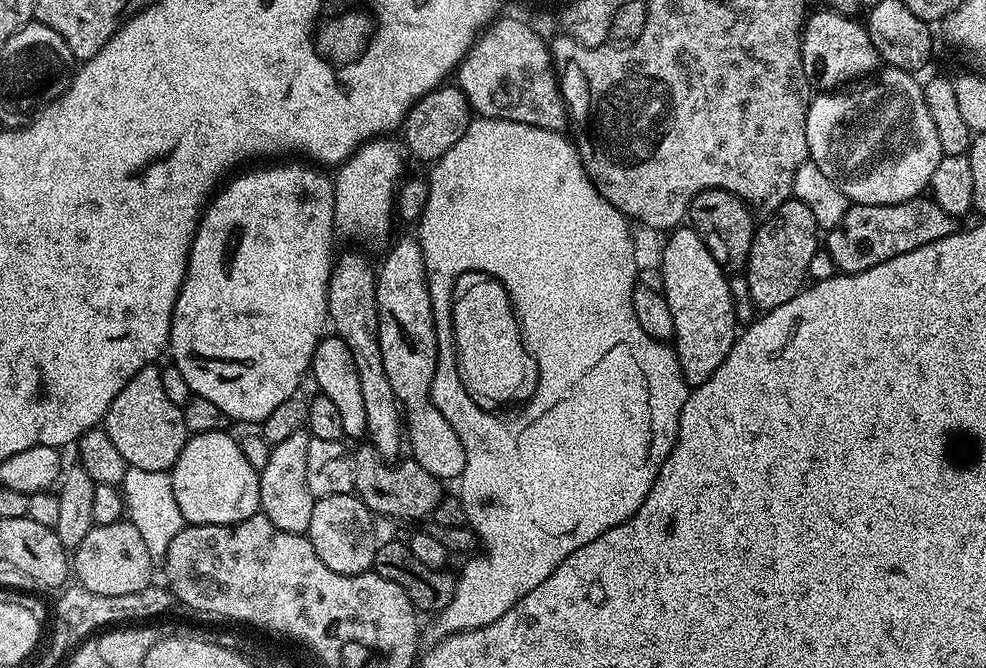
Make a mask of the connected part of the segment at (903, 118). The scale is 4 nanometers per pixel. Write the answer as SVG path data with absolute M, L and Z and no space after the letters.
M881 67L871 78L863 81L864 88L856 88L860 86L848 86L843 90L824 90L819 94L813 95L808 101L808 113L806 114L806 142L808 143L808 155L826 174L826 178L830 178L830 182L834 182L834 186L838 186L838 190L842 190L842 194L846 194L852 204L897 204L898 202L906 202L907 200L917 199L921 195L920 192L929 187L932 182L932 175L938 166L938 162L945 155L942 146L938 142L938 130L934 130L934 118L930 118L930 110L926 110L926 102L924 101L924 90L921 81L910 72L903 72L901 68Z

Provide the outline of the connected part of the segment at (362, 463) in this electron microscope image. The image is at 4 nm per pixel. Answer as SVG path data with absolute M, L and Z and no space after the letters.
M361 443L360 449L355 449L356 461L356 492L364 505L377 517L397 516L400 522L417 522L423 518L431 517L438 502L446 495L446 488L418 462L411 458L401 459L399 462L389 462L378 454L378 450L371 444Z

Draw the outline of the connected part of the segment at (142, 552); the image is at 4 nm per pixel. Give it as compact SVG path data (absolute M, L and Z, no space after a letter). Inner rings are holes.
M127 519L109 524L93 524L90 534L82 538L82 542L74 549L70 556L70 568L78 579L79 587L90 590L94 594L134 594L134 590L146 590L146 586L153 583L152 565L154 559L146 548L145 539Z

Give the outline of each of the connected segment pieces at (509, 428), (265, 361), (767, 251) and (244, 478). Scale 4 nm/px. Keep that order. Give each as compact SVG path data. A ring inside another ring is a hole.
M476 118L471 121L462 138L459 138L450 150L446 150L444 156L431 165L430 170L432 177L427 177L426 180L428 197L418 221L420 227L418 239L424 255L424 269L428 275L432 313L436 319L436 369L432 383L432 401L442 414L442 418L446 418L450 426L454 426L458 438L462 438L462 446L466 450L466 470L458 481L460 487L458 495L466 510L467 527L476 533L477 541L482 548L484 544L484 556L473 555L468 558L473 560L466 561L464 569L458 572L454 598L450 606L435 613L437 632L435 635L443 638L451 636L454 632L469 632L482 626L490 626L490 622L498 622L498 618L502 618L502 614L506 614L510 606L514 606L522 597L530 594L534 586L542 586L542 582L546 582L546 578L550 578L550 574L554 574L556 567L566 562L566 558L570 558L574 550L586 546L586 542L594 542L594 538L606 534L606 530L626 522L635 514L638 506L642 506L646 494L650 494L652 484L660 473L660 467L664 465L673 446L676 445L676 431L680 425L682 406L686 402L690 386L684 380L675 347L669 346L665 341L650 338L646 330L638 326L632 301L634 290L638 287L638 263L636 264L636 244L632 241L631 230L628 229L630 221L600 192L599 187L582 166L580 155L576 153L576 145L563 131L551 132L545 128L509 120ZM467 272L485 272L486 275L494 276L501 282L507 281L507 276L512 272L512 284L510 283L512 309L516 311L516 322L520 326L520 335L523 336L525 344L534 346L536 369L540 371L534 394L524 401L517 411L521 411L517 416L500 416L504 414L497 414L474 402L460 377L452 325L452 288L456 285L457 278Z
M272 162L269 163L272 164L269 168L249 167L247 170L237 171L209 199L192 239L192 249L188 251L188 269L184 275L178 298L174 302L174 314L172 315L170 334L168 335L167 351L170 356L172 352L171 363L186 378L191 395L201 396L210 402L214 402L214 406L218 406L218 410L222 410L222 414L227 416L229 421L245 420L246 423L254 424L254 426L265 420L282 402L295 397L300 392L300 383L303 382L304 376L306 380L312 367L314 350L330 324L328 318L328 279L332 277L332 265L334 263L332 232L334 233L336 228L334 180L329 173L328 176L324 173L327 171L321 170L311 163L284 163L288 162Z
M795 198L785 200L775 213L765 220L768 221L757 227L756 237L752 239L746 269L750 298L760 310L782 306L782 302L790 302L790 298L802 291L809 279L810 258L814 258L818 251L818 229L814 214L810 214L810 210L802 201Z
M221 430L219 432L198 432L189 435L188 441L182 446L182 454L178 454L178 462L174 462L171 470L172 485L174 486L174 498L178 501L178 510L182 510L182 518L185 525L189 524L237 524L246 518L257 515L260 512L260 473L246 462L246 454L242 454L242 446L236 436L231 436L231 431Z

